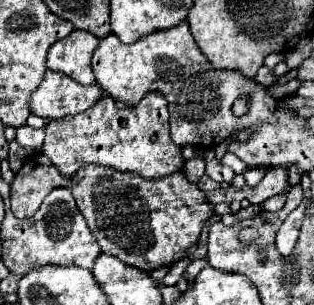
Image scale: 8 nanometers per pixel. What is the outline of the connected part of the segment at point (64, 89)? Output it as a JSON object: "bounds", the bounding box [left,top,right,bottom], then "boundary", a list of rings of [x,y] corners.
{"bounds":[30,70,102,118],"boundary":[[[46,70],[40,86],[30,94],[30,112],[42,118],[64,118],[90,108],[102,96],[98,84],[82,86],[66,74]]]}

